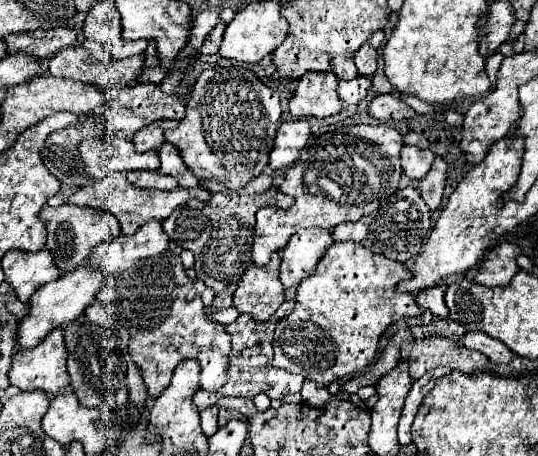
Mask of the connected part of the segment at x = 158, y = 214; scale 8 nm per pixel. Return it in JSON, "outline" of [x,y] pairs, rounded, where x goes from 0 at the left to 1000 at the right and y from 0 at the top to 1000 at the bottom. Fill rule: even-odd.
{"outline":[[[208,377],[197,390],[167,404],[167,408],[149,412],[141,425],[134,425],[126,434],[126,443],[141,447],[141,452],[190,456],[190,461],[197,461],[219,478],[219,487],[227,496],[227,513],[249,513],[260,500],[260,491],[268,491],[271,482],[279,482],[279,478],[305,482],[316,474],[316,465],[323,456],[331,456],[335,447],[342,447],[353,434],[368,434],[375,443],[387,443],[390,421],[375,408],[368,408],[368,412],[323,412],[323,417],[264,417],[264,412],[245,408],[227,377]]]}

